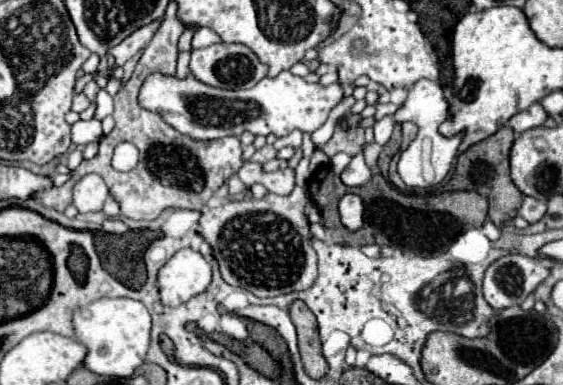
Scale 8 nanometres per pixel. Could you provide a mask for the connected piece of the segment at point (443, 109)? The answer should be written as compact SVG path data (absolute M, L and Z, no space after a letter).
M429 79L417 81L409 89L409 95L407 95L407 101L403 103L403 107L395 113L395 119L401 121L401 123L411 121L419 127L417 137L401 153L399 163L397 163L397 171L403 179L403 183L407 187L433 187L433 185L439 185L447 177L447 173L451 169L451 163L457 155L457 149L459 149L459 145L465 137L465 131L459 131L453 137L445 137L445 135L439 133L439 125L445 123L445 121L451 121L449 101L445 99L441 85L435 83L435 81L429 81Z

